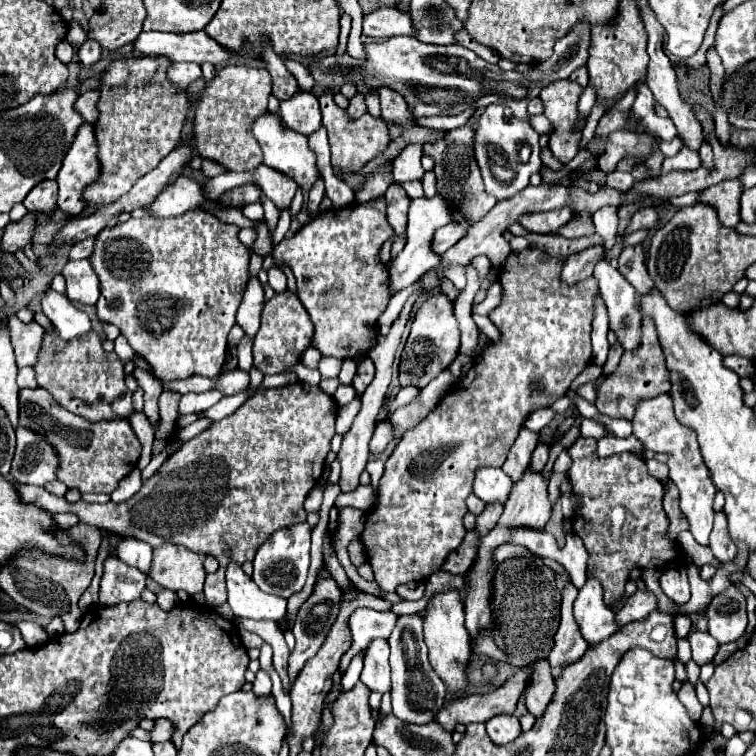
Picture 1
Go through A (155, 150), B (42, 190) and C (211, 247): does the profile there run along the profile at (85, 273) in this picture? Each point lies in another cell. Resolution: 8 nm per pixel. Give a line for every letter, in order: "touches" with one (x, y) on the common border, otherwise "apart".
A: apart
B: apart
C: touches (98, 279)

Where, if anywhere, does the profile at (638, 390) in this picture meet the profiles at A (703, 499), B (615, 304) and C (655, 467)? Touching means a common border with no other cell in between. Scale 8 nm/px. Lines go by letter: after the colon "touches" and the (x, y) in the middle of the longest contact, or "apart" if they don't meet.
A: touches (645, 398)
B: touches (640, 337)
C: apart

